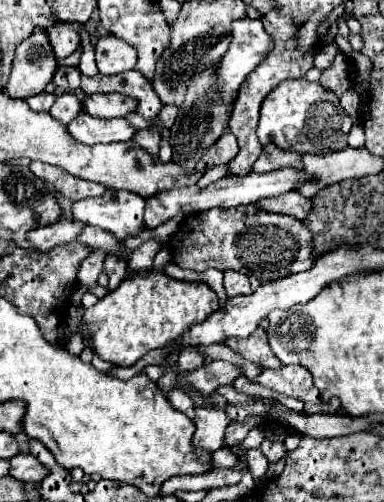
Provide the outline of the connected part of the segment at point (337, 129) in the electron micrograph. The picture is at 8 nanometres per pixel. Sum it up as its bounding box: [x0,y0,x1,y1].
[258,78,352,154]

